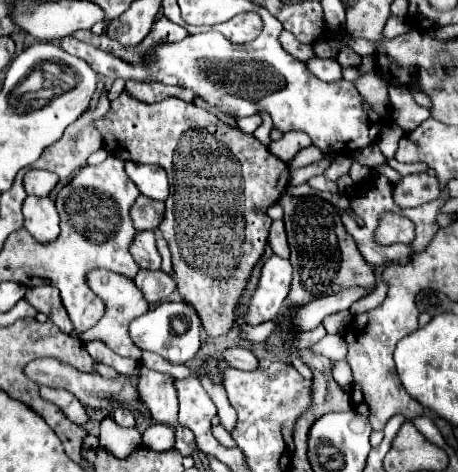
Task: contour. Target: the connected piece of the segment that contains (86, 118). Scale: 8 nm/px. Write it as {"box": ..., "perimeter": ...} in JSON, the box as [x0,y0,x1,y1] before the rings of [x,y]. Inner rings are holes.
{"box":[33,96,110,180],"perimeter":[[[102,96],[96,110],[86,110],[74,124],[70,124],[62,138],[42,152],[33,168],[52,170],[56,176],[60,176],[60,180],[66,180],[78,168],[86,166],[86,158],[102,146],[102,136],[94,128],[94,122],[100,120],[108,108],[110,102],[106,96]]]}

